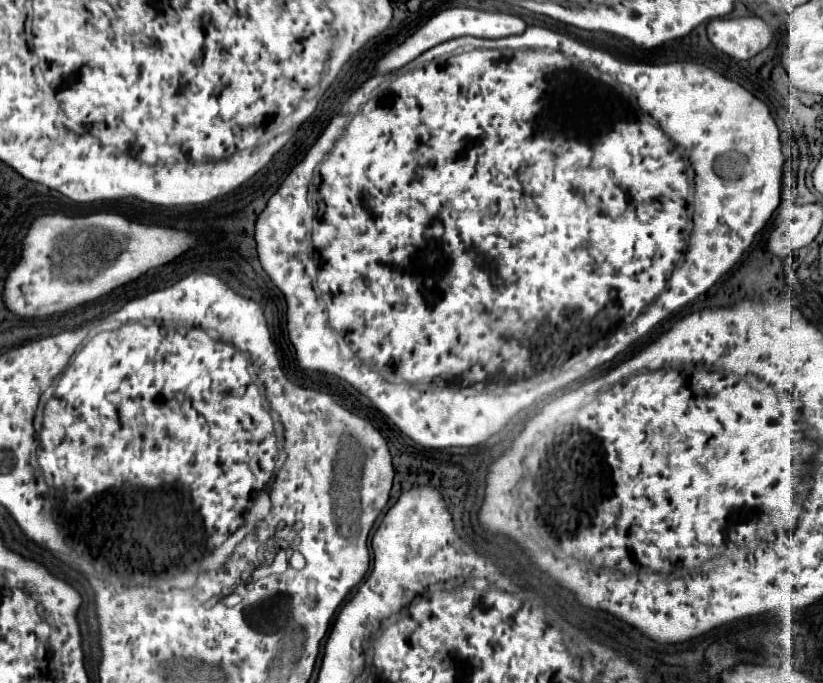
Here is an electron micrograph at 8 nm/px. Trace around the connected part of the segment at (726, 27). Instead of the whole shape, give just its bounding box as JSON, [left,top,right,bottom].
[708,16,772,60]

